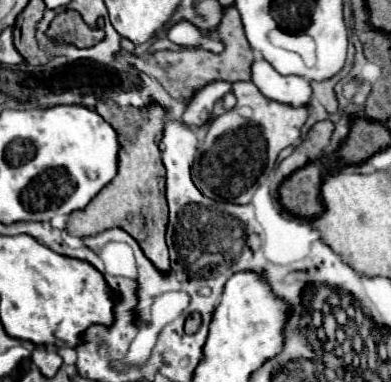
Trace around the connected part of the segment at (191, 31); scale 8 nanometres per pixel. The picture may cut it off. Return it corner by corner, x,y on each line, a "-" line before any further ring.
181,21
177,25
173,25
167,33
167,37
177,43
177,45
183,45
183,47
203,47
203,49
209,49
209,51
223,51
225,45
217,39
211,39
211,37
205,37
195,25
191,25
189,21

